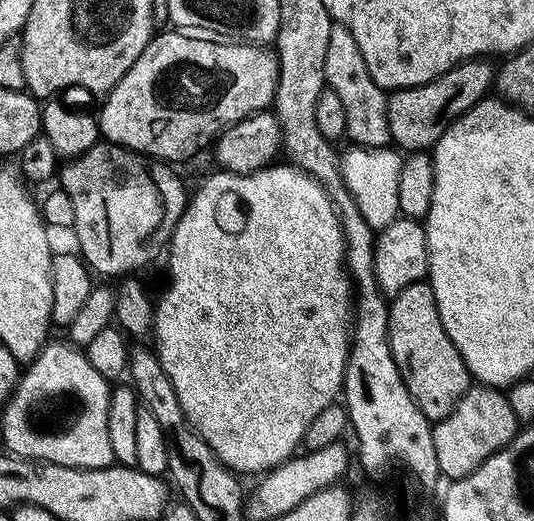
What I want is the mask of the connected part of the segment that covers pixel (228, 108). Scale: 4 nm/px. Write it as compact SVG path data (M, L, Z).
M171 31L175 33L156 32L151 41L141 51L137 63L129 67L129 71L123 78L111 88L111 92L106 94L103 110L98 110L97 120L100 134L112 145L122 145L125 149L130 149L136 155L142 155L148 159L158 159L168 163L183 161L186 157L194 155L198 149L203 149L212 144L219 134L231 125L232 122L240 121L251 114L262 113L275 100L277 83L279 82L279 54L274 48L266 45L253 45L250 43L228 43L223 39L208 39L203 35L192 35L187 31Z

